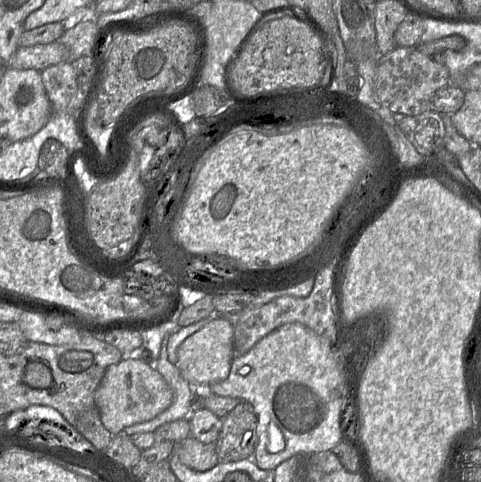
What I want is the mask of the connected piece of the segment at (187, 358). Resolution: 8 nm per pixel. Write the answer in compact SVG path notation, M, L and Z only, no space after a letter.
M216 318L183 341L178 348L176 366L195 388L208 388L229 376L234 357L234 326L225 318Z

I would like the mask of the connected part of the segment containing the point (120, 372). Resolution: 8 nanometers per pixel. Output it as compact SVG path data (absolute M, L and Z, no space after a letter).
M126 355L120 362L110 365L95 391L101 422L113 436L128 426L155 418L173 401L174 392L163 376L137 355Z

